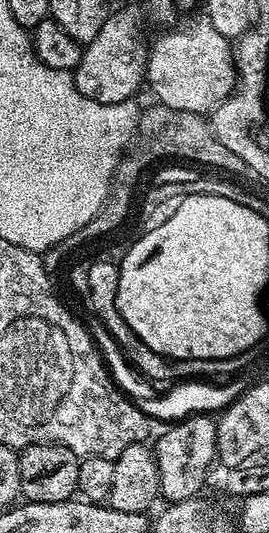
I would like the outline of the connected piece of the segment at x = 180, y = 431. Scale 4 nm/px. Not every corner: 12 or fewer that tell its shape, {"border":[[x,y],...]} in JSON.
{"border":[[217,421],[170,424],[153,449],[160,496],[186,501],[206,488]]}

